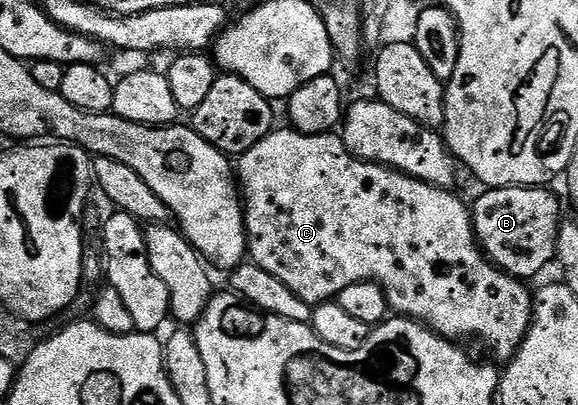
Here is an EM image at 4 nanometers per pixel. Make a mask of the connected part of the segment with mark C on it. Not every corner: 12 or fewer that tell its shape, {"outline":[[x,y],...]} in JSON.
{"outline":[[273,130],[238,159],[248,255],[299,299],[376,283],[510,361],[534,295],[467,202]]}

